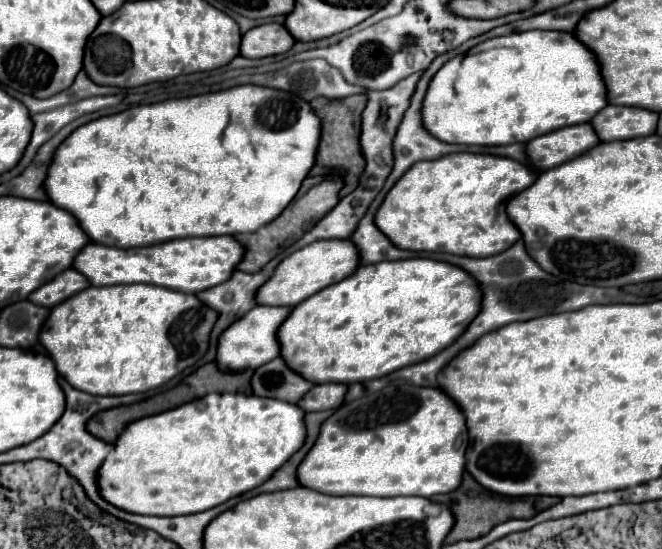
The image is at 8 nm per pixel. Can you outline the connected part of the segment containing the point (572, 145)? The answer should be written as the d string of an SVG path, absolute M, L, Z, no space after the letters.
M576 124L530 140L526 144L526 156L534 170L544 172L580 156L580 152L586 152L598 142L596 132L588 124Z

